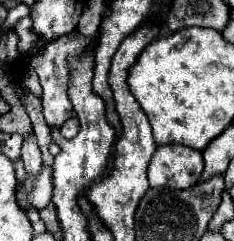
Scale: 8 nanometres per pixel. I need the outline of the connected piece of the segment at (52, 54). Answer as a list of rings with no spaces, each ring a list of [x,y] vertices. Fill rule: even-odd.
[[[73,32],[67,38],[59,38],[51,44],[47,44],[33,60],[31,60],[31,68],[37,72],[41,86],[43,86],[43,114],[47,118],[49,126],[61,126],[65,120],[69,120],[73,116],[73,106],[69,100],[69,76],[71,76],[71,66],[69,66],[69,58],[77,58],[81,54],[85,54],[87,50],[87,38],[79,32]]]

